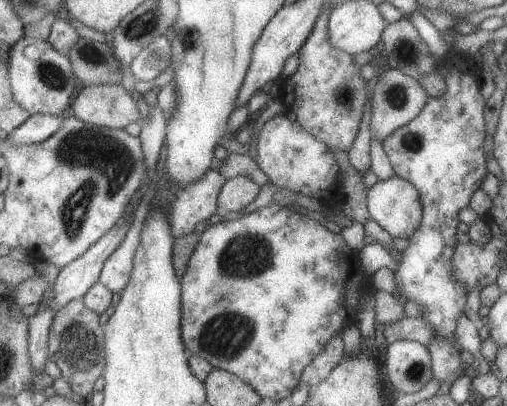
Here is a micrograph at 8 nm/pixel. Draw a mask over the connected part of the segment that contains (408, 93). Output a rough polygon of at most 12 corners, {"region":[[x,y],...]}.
{"region":[[390,67],[373,91],[372,138],[382,142],[430,98],[417,78]]}

